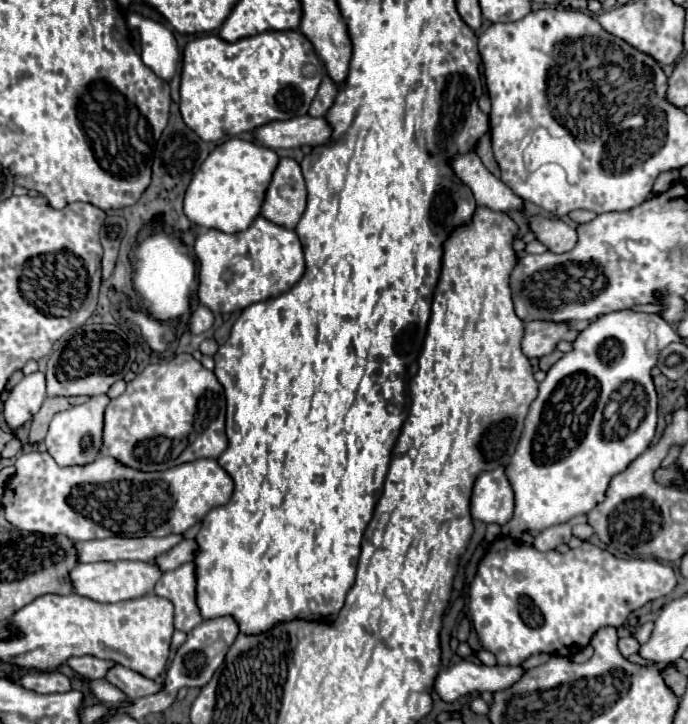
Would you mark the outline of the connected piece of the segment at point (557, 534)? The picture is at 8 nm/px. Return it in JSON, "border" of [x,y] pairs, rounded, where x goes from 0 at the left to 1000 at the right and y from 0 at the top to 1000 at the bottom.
{"border":[[[818,722],[786,733],[786,739],[778,742],[775,756],[781,756],[783,761],[798,761],[815,750],[827,750],[827,744],[830,744],[830,722]]]}

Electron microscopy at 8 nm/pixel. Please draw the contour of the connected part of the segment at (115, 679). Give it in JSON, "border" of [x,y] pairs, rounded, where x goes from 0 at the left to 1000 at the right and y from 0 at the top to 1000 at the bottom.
{"border":[[[164,919],[153,938],[158,943],[164,943],[167,949],[173,949],[185,963],[190,965],[202,965],[202,963],[211,963],[211,960],[219,960],[219,957],[228,957],[234,952],[231,943],[208,935],[205,930],[188,924],[188,921],[179,921],[179,919]]]}

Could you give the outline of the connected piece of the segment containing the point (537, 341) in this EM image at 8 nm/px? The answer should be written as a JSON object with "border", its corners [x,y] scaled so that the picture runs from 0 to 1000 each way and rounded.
{"border":[[[769,443],[763,446],[763,465],[760,465],[760,488],[769,496],[783,496],[810,482],[813,471],[833,474],[844,457],[830,454],[827,446],[807,446],[807,443]]]}

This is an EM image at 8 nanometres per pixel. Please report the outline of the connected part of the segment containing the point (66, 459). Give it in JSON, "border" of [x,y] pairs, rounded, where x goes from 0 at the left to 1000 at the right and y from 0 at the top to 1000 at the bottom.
{"border":[[[156,546],[132,548],[126,557],[89,568],[77,576],[71,598],[65,604],[68,626],[89,642],[126,642],[144,628],[147,617],[147,595],[150,595],[150,568],[158,557]]]}

